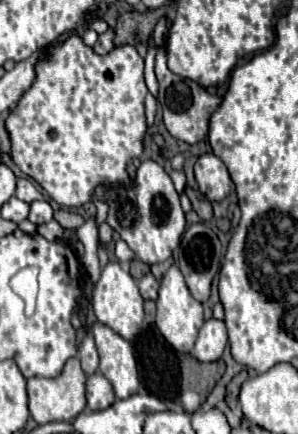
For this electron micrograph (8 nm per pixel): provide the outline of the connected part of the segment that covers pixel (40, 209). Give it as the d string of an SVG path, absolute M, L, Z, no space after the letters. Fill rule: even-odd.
M34 201L30 203L30 217L28 217L34 225L42 225L48 223L52 219L52 207L48 201Z

